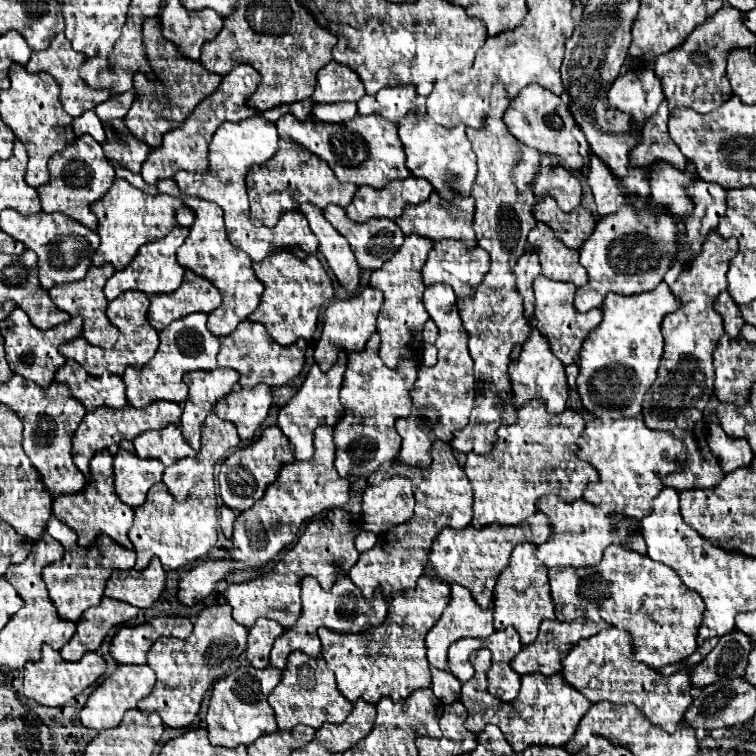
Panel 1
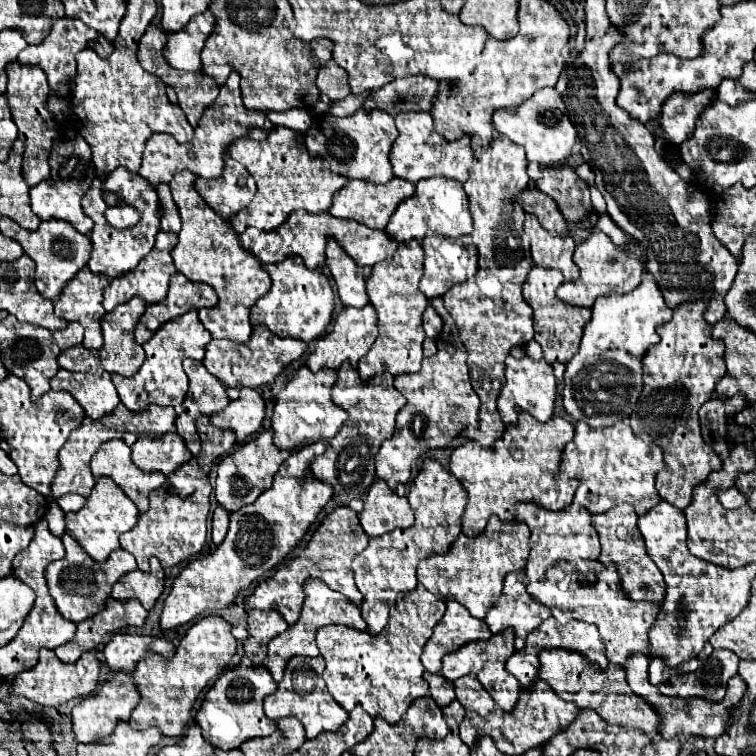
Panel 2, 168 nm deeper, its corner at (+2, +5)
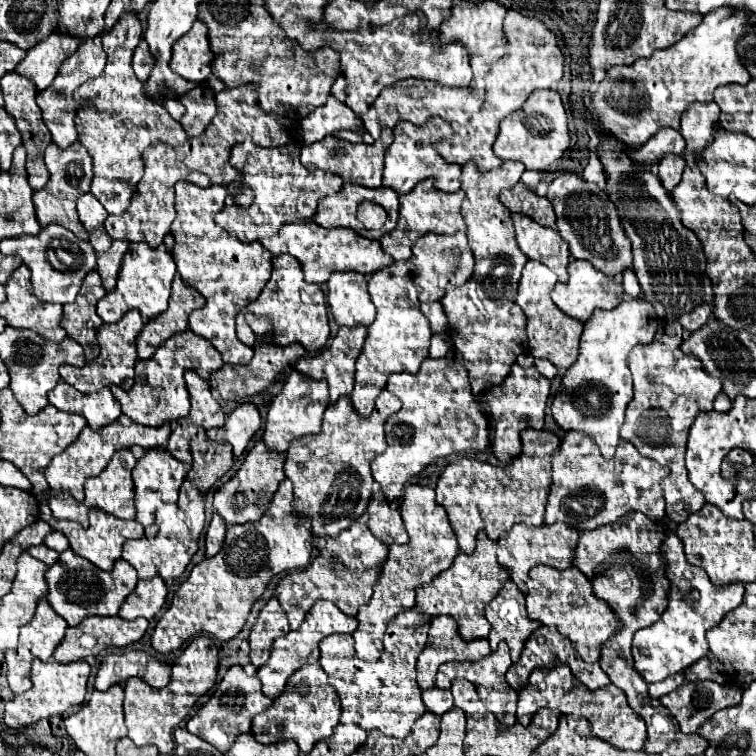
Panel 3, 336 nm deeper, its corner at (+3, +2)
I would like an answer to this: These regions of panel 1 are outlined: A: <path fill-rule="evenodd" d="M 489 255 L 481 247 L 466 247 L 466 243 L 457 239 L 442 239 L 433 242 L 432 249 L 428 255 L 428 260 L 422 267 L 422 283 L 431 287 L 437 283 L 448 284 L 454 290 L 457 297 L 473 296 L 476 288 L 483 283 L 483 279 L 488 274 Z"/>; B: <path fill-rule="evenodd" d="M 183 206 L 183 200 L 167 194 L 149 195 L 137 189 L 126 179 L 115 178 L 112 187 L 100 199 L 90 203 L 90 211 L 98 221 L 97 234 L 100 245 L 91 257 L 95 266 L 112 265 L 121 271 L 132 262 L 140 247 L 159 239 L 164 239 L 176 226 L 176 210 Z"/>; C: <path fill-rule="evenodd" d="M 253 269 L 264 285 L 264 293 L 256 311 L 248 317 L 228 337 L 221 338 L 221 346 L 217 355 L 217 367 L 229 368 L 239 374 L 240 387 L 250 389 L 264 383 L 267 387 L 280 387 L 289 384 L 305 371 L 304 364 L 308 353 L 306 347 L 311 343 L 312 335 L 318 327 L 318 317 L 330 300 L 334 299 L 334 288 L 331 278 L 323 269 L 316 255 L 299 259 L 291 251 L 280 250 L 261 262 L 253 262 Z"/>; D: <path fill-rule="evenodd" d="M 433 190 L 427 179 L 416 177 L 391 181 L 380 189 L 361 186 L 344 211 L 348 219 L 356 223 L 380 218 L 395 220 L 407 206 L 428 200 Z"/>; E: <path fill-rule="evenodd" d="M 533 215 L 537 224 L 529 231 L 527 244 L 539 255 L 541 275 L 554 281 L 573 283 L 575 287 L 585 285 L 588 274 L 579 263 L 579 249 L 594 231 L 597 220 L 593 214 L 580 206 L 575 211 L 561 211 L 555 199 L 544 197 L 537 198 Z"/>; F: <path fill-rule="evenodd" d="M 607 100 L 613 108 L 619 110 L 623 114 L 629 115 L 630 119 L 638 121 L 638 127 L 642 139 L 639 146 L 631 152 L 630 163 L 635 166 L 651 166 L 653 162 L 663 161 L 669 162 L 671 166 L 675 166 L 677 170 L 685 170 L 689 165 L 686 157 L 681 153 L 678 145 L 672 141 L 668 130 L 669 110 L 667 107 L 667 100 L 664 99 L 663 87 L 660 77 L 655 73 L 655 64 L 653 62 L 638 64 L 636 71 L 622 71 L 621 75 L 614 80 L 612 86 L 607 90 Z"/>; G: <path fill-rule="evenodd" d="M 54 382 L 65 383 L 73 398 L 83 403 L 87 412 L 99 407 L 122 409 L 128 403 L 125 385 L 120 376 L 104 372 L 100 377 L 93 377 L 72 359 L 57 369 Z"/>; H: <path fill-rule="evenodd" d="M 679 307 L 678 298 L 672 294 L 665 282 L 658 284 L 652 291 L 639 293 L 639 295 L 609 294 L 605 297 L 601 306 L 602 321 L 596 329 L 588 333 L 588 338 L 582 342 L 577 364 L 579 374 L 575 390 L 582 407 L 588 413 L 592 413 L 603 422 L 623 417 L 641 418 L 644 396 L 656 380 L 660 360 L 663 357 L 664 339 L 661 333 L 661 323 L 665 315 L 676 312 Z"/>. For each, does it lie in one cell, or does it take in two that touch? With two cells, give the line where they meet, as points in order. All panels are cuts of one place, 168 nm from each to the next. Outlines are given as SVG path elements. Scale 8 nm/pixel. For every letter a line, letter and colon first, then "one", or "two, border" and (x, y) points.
A: one
B: one
C: two, border (248, 320), (259, 322), (284, 346), (298, 338), (304, 338), (309, 343)
D: one
E: two, border (537, 222), (543, 222), (567, 246), (578, 250)
F: two, border (664, 99), (655, 113), (640, 127)
G: one
H: one

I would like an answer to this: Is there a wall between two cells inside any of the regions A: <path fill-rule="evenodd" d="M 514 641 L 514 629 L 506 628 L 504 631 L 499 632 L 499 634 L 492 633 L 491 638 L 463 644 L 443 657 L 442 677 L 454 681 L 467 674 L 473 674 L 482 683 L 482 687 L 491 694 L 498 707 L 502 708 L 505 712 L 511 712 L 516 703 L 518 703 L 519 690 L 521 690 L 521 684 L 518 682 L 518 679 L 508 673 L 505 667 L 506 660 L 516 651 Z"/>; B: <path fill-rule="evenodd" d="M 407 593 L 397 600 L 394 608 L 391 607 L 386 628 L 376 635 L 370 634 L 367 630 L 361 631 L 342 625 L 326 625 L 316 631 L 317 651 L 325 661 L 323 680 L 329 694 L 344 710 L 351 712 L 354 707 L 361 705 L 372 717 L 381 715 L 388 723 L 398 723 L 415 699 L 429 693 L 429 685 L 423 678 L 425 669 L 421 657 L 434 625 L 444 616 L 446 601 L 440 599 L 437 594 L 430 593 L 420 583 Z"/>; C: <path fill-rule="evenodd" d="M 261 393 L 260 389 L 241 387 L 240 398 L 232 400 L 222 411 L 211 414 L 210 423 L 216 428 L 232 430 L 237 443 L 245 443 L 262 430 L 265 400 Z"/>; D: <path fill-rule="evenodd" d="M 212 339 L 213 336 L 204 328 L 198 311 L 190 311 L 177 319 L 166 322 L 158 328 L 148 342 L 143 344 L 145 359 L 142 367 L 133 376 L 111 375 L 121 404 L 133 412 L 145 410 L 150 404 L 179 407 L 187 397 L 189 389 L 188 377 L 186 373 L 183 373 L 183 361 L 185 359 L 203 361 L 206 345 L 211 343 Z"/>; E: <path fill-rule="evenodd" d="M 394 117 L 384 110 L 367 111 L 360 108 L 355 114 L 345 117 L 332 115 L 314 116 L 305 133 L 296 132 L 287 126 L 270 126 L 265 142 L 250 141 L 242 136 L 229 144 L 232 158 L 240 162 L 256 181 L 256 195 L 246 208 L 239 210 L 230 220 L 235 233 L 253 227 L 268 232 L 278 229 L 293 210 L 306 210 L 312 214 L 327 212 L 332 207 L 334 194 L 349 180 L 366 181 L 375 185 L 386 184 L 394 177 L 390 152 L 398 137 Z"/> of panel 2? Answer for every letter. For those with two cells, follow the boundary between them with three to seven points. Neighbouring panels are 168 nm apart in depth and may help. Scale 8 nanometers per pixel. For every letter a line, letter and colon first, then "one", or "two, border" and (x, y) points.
A: one
B: one
C: one
D: one
E: two, border (303, 133), (302, 140), (305, 147), (312, 154), (317, 154), (332, 172), (350, 179)

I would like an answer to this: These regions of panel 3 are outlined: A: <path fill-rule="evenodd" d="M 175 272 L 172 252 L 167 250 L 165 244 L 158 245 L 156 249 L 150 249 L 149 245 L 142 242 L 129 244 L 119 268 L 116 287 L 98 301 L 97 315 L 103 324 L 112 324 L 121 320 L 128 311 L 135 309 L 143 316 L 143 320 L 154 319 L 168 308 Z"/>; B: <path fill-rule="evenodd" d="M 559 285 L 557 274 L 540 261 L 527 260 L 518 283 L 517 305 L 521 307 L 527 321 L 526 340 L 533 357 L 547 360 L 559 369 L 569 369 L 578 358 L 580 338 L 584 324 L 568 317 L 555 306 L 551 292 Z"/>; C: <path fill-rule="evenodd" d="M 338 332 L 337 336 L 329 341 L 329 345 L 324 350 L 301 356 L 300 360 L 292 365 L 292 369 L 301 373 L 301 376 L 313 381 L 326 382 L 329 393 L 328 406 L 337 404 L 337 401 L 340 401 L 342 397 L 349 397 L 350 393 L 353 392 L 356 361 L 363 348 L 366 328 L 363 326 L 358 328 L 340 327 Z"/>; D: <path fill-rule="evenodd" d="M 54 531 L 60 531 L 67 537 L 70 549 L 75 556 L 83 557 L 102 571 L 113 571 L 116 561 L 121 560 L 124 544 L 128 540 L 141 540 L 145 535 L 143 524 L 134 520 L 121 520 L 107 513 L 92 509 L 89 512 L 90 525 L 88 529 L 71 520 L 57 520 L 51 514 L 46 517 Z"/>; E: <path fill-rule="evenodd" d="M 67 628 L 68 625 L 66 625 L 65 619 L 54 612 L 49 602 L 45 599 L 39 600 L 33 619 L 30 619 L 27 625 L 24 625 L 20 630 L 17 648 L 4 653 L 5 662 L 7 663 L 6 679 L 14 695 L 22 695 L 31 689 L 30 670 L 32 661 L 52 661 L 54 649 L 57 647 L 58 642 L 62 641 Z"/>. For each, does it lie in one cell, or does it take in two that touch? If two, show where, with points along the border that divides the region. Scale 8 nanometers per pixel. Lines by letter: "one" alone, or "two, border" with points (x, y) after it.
A: one
B: one
C: one
D: one
E: one

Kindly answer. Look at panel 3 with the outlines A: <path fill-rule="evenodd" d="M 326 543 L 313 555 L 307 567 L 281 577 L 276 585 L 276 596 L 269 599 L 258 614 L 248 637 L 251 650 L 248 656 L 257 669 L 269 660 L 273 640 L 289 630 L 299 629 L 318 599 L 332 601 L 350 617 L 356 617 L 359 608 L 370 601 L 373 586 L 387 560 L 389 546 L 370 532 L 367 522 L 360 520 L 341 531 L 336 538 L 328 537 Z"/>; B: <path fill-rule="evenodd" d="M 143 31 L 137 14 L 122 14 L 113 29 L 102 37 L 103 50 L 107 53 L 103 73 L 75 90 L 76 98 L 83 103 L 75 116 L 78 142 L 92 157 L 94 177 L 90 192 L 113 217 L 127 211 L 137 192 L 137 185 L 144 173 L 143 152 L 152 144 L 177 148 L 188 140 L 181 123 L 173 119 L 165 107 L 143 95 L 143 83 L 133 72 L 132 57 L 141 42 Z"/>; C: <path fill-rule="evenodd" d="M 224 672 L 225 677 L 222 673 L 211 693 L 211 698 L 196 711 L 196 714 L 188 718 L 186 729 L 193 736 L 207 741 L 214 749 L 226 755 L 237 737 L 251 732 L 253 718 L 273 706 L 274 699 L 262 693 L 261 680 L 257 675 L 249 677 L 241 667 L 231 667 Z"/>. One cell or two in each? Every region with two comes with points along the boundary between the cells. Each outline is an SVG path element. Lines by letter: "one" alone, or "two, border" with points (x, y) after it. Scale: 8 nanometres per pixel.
A: two, border (277, 596), (284, 613), (290, 629)
B: one
C: one

